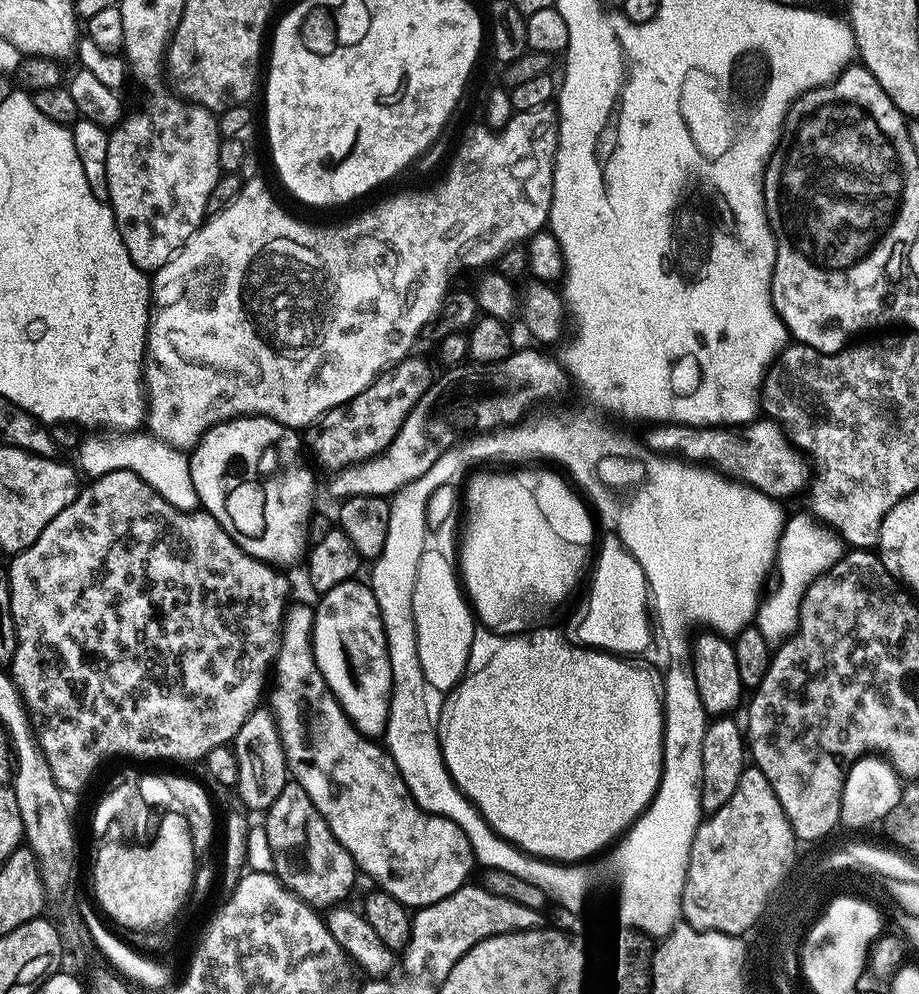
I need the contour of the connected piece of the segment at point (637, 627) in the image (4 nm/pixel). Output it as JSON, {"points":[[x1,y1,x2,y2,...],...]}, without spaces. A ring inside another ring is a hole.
{"points":[[614,532,598,546,591,573,590,592,586,595,587,612,580,612,572,624,572,632,586,640,590,648,619,656,635,656,650,644,652,624,648,616,649,591,647,580,638,560]]}

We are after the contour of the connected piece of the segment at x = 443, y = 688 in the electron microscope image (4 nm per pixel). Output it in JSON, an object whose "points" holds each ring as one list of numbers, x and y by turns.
{"points":[[436,546,425,547,422,558,418,558,418,578,414,578,414,630,418,646,418,662,422,662,422,674,433,693,447,694,464,677,464,671,470,658,470,646,474,642,474,612,466,599,461,577,455,563,449,561,444,552,437,555]]}

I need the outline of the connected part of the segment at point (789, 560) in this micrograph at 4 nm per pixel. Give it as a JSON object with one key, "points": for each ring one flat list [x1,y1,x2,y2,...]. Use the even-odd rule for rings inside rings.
{"points":[[805,512,797,516,789,515,784,521,774,569,775,575,780,575,780,581,776,584,776,593,769,600,767,597,756,612,754,627,762,634,762,638,766,638,769,646,779,646,791,639,800,625,802,598,806,590,846,555,844,541,827,524,817,520,815,515]]}

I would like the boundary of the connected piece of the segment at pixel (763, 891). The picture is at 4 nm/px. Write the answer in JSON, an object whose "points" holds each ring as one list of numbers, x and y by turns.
{"points":[[754,766,745,767,742,778,738,780,738,790,726,802,726,806,711,813,701,823,696,831,696,838,692,843,692,861,688,863,687,892,694,892,696,898,700,890,704,888,704,908,708,910,708,904,722,904,722,912,738,912,748,916,746,923,755,920,757,913,764,908,764,900,768,900,768,892,776,888,776,880,784,876,784,868,792,864,792,844,796,841,796,835,788,818,786,810,782,808,782,802,778,800,778,794,774,792,774,786]]}

